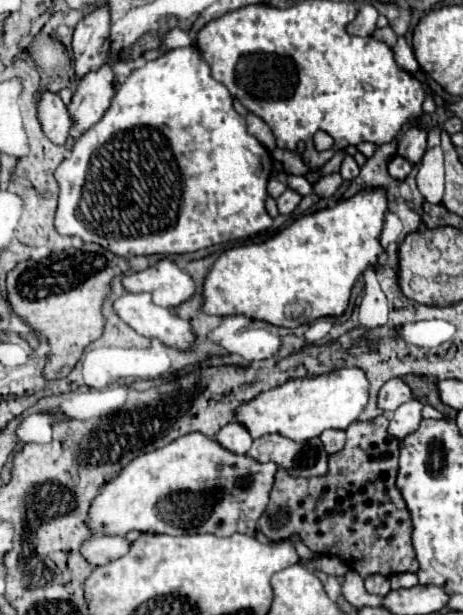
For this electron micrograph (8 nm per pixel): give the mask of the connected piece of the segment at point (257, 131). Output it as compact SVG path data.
M247 114L247 128L249 128L249 132L251 132L269 152L273 152L273 150L277 148L271 130L267 128L267 124L263 124L263 120L259 120L259 116Z

